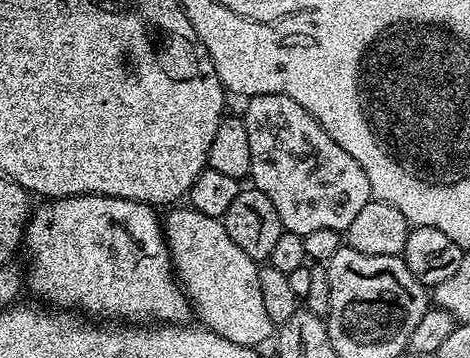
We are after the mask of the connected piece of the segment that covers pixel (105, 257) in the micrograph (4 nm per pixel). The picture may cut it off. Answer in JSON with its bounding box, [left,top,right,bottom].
[22,193,190,323]

